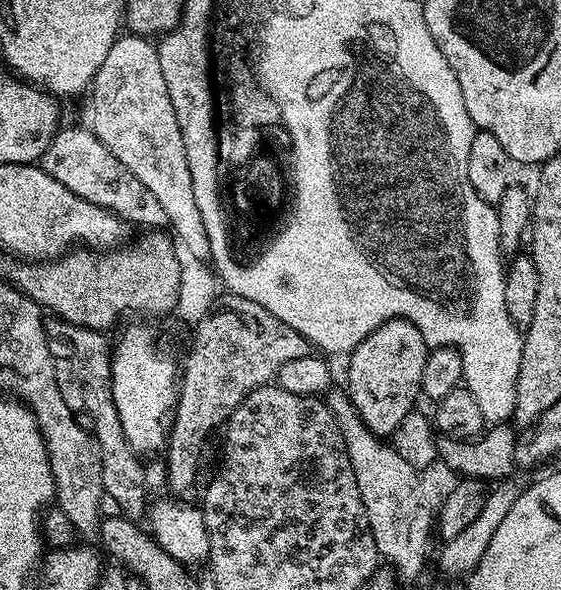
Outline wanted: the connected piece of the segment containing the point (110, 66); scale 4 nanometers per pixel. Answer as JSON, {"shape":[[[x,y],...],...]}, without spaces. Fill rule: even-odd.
{"shape":[[[121,34],[114,45],[110,45],[106,61],[98,65],[98,73],[92,79],[87,99],[87,122],[91,130],[110,149],[110,153],[154,194],[162,206],[163,218],[168,219],[169,228],[176,239],[188,244],[197,257],[209,260],[209,237],[194,198],[185,142],[170,93],[166,89],[166,77],[162,77],[157,44],[142,35]]]}

